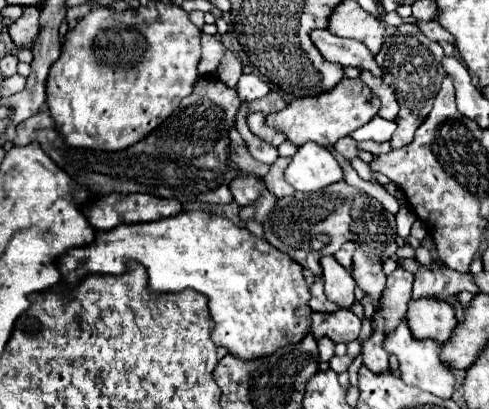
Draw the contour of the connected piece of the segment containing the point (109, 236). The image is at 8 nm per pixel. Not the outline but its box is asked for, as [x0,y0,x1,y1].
[59,194,311,358]

